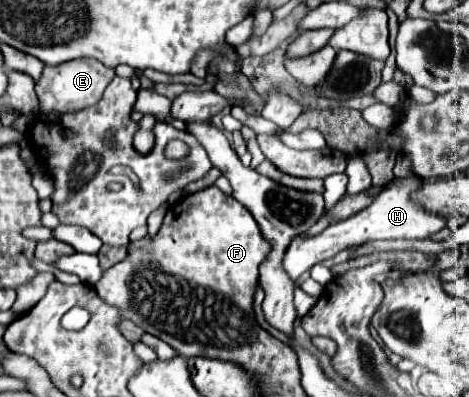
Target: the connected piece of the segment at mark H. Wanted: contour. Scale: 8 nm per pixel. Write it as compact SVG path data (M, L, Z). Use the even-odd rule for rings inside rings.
M414 175L394 179L394 181L390 181L390 185L386 185L386 189L376 197L374 205L370 205L368 209L356 213L350 219L344 219L344 221L328 225L328 229L324 229L316 237L298 237L298 239L294 239L290 243L290 247L284 253L282 267L284 267L286 275L290 277L290 281L294 283L294 305L296 305L296 311L298 311L300 317L306 315L310 311L310 307L316 303L316 297L310 297L308 293L304 293L296 285L296 279L304 271L312 269L312 265L322 263L322 261L334 257L336 253L340 253L340 251L344 251L344 249L348 249L352 245L354 247L362 245L366 241L374 241L374 239L426 239L432 233L448 227L448 217L430 213L420 203L416 203L412 199L412 193L416 193L420 189L420 185L422 185L422 181L418 177L414 177Z

